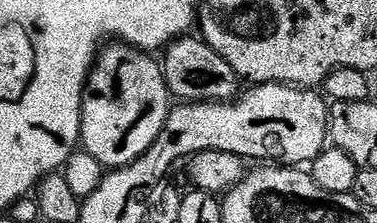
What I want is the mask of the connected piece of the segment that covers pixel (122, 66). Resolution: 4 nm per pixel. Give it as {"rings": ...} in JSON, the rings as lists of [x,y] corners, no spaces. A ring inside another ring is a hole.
{"rings":[[[112,43],[99,50],[88,74],[88,83],[84,87],[82,103],[82,127],[80,128],[80,145],[83,152],[94,155],[105,170],[121,169],[124,165],[134,163],[158,139],[162,127],[170,112],[170,94],[161,62],[147,52],[133,49],[131,45]]]}

